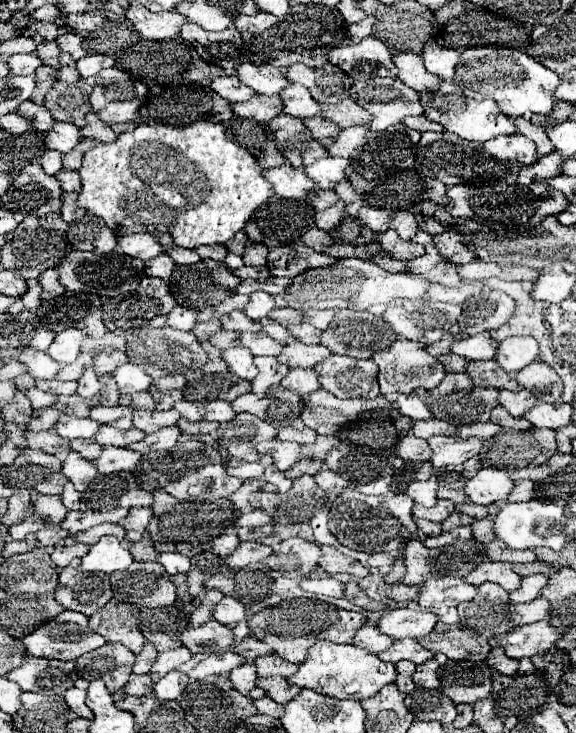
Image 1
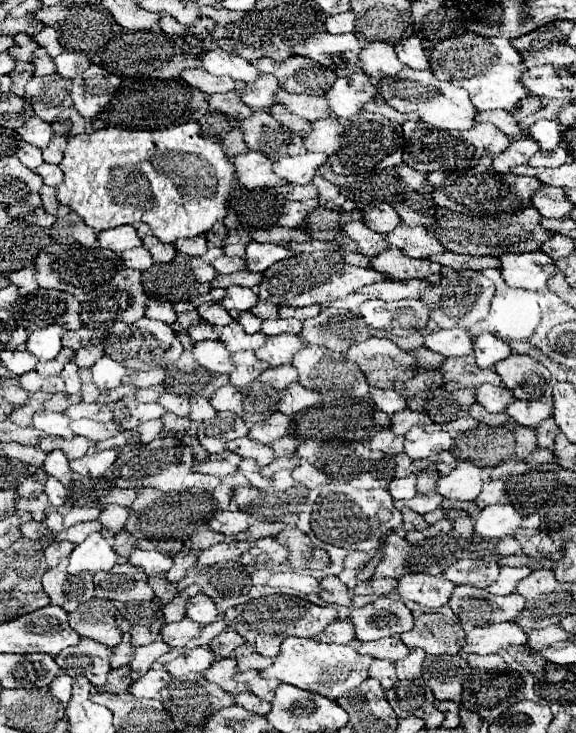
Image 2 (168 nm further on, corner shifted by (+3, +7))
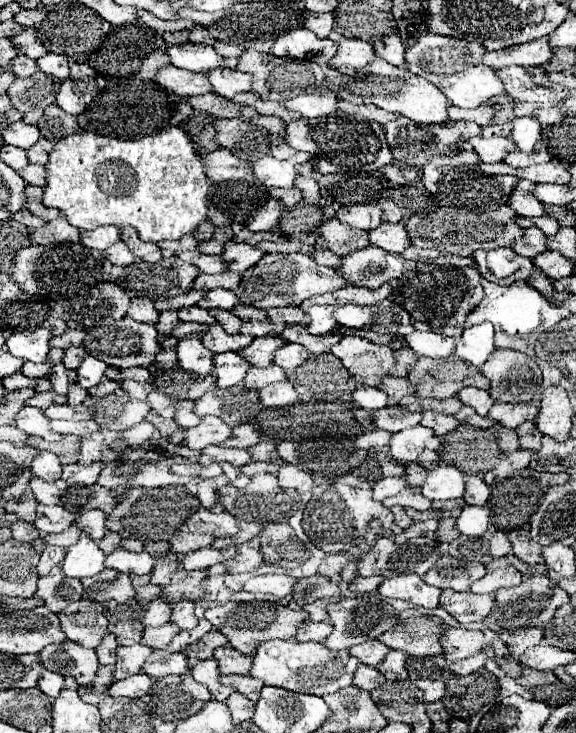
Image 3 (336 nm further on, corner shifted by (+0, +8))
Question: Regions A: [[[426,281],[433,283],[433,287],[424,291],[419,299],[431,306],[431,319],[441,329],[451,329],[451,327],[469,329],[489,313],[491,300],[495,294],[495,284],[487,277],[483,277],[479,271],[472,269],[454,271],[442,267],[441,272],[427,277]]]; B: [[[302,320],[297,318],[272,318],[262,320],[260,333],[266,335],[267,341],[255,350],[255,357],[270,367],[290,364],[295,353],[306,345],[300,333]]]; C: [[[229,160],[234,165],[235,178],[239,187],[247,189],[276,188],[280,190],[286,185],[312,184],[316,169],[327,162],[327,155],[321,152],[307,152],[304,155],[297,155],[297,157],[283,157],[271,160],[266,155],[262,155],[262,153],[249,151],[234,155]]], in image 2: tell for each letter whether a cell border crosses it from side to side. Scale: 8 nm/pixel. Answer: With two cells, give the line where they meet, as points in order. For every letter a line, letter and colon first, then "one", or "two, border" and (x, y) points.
A: one
B: two, border (299, 335), (285, 332), (268, 338)
C: two, border (272, 160), (272, 170), (288, 184)

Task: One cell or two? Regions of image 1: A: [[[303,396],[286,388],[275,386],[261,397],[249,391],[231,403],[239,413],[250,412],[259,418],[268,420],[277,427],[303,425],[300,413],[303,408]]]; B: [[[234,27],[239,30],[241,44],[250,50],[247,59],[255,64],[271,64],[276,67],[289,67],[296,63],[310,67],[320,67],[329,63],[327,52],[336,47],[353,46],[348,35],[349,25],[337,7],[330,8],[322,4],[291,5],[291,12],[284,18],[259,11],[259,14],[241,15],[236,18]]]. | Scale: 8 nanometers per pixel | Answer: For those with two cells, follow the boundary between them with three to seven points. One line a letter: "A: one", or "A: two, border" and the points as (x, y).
A: one
B: one

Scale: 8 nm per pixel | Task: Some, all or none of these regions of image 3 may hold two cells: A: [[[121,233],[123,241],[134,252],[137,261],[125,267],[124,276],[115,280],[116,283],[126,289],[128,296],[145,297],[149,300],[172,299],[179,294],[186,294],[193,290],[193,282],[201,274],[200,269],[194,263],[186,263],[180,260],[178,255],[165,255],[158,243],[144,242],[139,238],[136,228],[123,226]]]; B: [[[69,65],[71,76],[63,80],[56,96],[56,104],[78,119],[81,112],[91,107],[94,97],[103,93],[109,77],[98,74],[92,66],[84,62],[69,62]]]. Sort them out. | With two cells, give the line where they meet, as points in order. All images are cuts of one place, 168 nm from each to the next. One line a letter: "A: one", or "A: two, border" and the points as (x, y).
A: two, border (165, 255), (156, 262), (145, 261), (141, 258), (137, 259)
B: one

